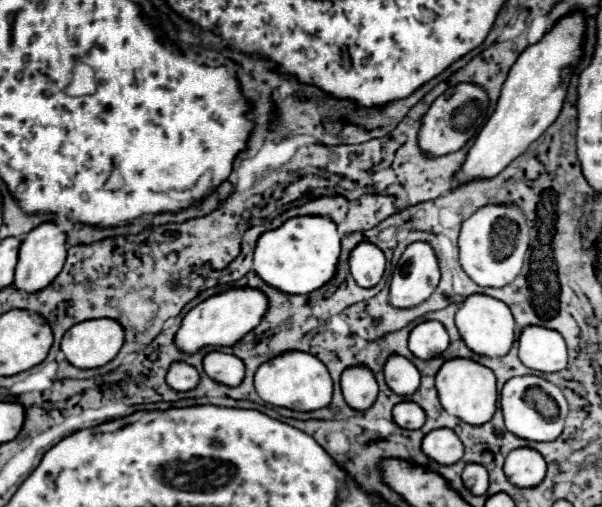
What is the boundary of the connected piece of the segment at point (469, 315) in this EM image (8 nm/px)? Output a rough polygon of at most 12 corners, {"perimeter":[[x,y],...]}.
{"perimeter":[[471,294],[455,314],[465,344],[503,356],[515,340],[505,302]]}

